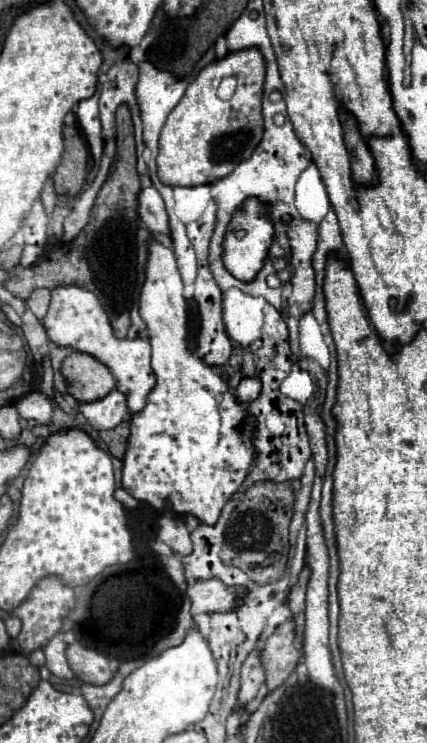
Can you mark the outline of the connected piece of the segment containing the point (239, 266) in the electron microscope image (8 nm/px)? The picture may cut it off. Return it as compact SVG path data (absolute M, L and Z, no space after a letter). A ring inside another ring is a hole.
M250 198L246 200L246 204L242 206L240 212L234 214L232 222L230 222L230 232L226 234L226 240L224 240L224 266L238 278L238 280L252 280L258 270L262 268L262 262L268 254L268 248L272 244L272 238L274 238L274 224L270 218L266 218L268 214L268 208L264 204L260 204L258 200ZM238 230L244 230L244 236L238 238L236 232Z

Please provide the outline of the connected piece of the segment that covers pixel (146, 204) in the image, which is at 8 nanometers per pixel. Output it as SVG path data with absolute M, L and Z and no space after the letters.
M142 188L140 192L140 218L144 226L152 234L166 234L170 236L170 222L168 222L168 212L164 206L162 196L158 194L156 188Z

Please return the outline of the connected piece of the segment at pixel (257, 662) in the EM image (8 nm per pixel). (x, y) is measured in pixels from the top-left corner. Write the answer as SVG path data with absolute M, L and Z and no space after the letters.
M252 650L252 654L242 664L242 674L240 674L242 686L240 686L240 694L238 694L240 708L248 706L256 698L264 680L266 680L266 676L264 676L262 660L260 660L260 650Z

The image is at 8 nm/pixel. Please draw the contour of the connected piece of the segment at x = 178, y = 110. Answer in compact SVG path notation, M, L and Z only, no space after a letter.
M256 46L230 52L200 70L160 132L160 152L156 162L158 176L164 184L210 184L224 178L236 164L252 156L264 134L264 78L266 64Z

